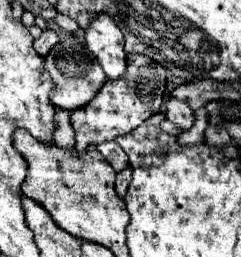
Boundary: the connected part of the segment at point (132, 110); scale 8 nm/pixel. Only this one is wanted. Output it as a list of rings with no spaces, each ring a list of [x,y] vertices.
[[[140,54],[128,56],[128,70],[118,80],[108,80],[104,88],[94,96],[94,100],[70,114],[72,128],[76,132],[76,152],[84,152],[88,146],[98,146],[106,140],[114,140],[122,134],[132,132],[136,126],[144,124],[152,114],[156,114],[164,102],[166,90],[166,68],[144,58]]]

